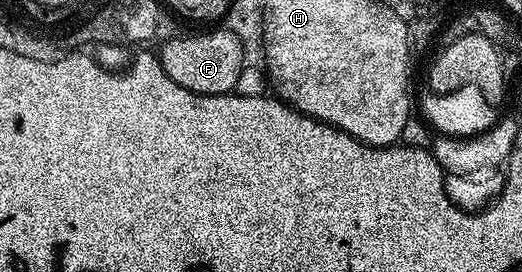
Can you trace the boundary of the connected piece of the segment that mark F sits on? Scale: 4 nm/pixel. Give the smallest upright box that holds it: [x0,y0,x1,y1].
[157,30,245,94]

